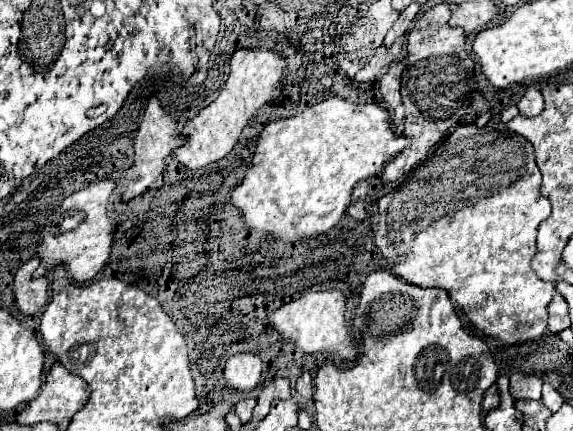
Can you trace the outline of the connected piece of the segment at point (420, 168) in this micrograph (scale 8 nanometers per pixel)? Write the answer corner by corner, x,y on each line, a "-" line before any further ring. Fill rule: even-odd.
461,125
457,127
425,161
421,161
401,183
397,189
393,189
389,195
379,199
379,229
375,233
375,243
379,247
379,251
383,253
383,257
389,263
389,269
399,275
401,279
405,279
407,283
413,283
417,287
437,287
437,289
447,289
451,299
455,303
459,303
459,307
465,311
465,315
469,317
469,321
485,335
499,339
503,343
515,345
515,343
527,343
527,341
535,341
539,339
545,329
547,329
547,305
555,295
555,285
551,281
541,281
535,271
531,269
531,259
537,251
537,227
543,219
549,217
551,213
551,205
545,197
541,197
539,193
541,187
541,171
535,163
535,155
533,155
533,145
527,139
521,139
521,135
513,135
513,131
503,129
503,127
495,127
495,125
487,125
483,127
475,127
475,125

